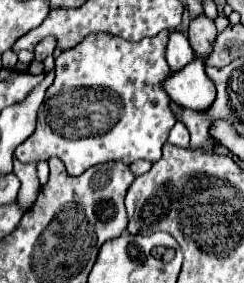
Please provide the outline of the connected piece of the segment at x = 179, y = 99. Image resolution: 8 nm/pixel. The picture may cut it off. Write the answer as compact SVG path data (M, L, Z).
M193 59L183 69L167 75L163 79L163 91L173 103L187 109L207 109L215 97L213 83L209 83L201 59Z

